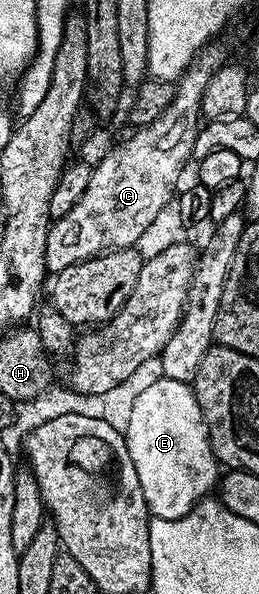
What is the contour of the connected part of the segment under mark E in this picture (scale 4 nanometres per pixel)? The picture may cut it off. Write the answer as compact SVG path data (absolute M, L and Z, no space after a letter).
M162 378L150 389L139 394L131 410L129 428L124 431L124 440L130 449L130 461L138 469L138 485L142 485L142 497L149 512L158 519L177 519L186 517L195 503L209 494L217 486L218 460L212 452L212 442L208 440L208 426L204 424L204 414L196 400L191 386L182 381Z

